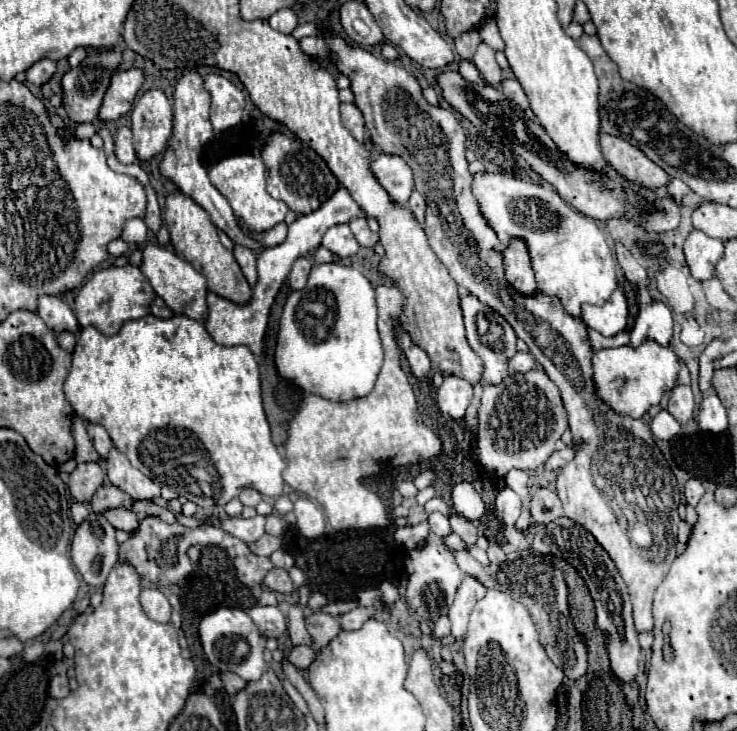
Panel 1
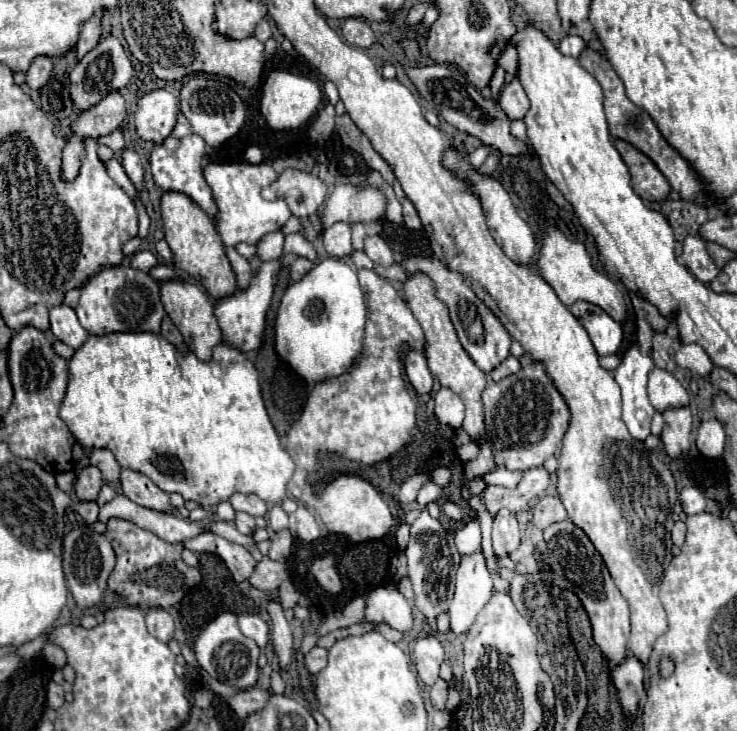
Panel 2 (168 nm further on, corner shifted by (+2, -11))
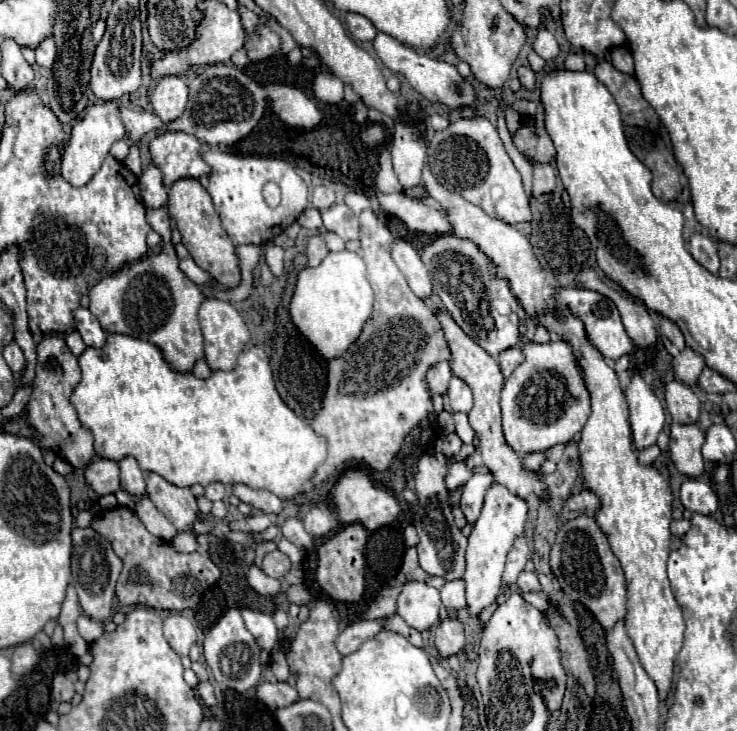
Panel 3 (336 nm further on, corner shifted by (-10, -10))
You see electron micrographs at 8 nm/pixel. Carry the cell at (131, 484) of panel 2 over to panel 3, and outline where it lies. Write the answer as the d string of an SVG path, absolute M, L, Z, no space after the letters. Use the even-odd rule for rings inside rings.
M154 472L146 474L146 494L180 532L186 532L196 518L202 518L190 488L178 488Z

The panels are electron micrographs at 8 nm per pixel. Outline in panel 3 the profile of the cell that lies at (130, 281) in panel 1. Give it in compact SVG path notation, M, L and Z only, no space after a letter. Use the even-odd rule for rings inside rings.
M146 208L146 220L164 238L164 250L156 256L140 258L122 270L102 278L92 290L90 312L98 318L106 332L128 334L148 340L164 352L174 370L192 370L194 362L204 356L202 332L198 324L198 308L204 300L200 288L178 268L178 256L170 244L170 222L166 208Z

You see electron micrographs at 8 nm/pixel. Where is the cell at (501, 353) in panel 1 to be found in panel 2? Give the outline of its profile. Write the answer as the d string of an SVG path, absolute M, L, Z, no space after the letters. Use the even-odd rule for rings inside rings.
M354 251L352 255L348 255L350 261L360 269L360 267L366 267L366 269L374 269L378 271L380 275L384 275L386 279L398 279L398 281L406 281L410 275L416 275L416 273L424 273L432 279L434 283L434 293L436 297L446 305L448 313L450 313L450 319L452 319L452 325L458 333L458 339L462 343L462 347L468 351L468 355L472 357L472 361L486 373L490 373L498 363L502 363L508 355L510 355L510 333L504 329L504 325L500 323L500 319L496 319L496 315L484 305L482 299L476 297L476 293L464 283L464 275L460 275L458 271L452 271L448 269L448 265L442 261L442 259L436 259L436 257L404 257L402 261L394 263L392 267L388 269L382 269L382 267L376 267L368 255L364 251Z

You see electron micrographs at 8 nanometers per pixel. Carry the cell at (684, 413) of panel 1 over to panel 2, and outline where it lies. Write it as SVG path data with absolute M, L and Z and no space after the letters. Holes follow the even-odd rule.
M688 407L668 409L662 413L664 429L662 429L662 449L670 459L678 459L690 449L692 435L692 415Z

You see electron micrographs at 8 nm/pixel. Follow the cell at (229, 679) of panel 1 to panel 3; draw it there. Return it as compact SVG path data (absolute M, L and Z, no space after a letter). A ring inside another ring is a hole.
M262 682L258 688L256 688L256 700L262 702L266 708L270 710L278 710L278 708L284 708L292 702L296 702L300 696L298 692L286 684L286 682L276 682L276 684L270 684L270 682Z

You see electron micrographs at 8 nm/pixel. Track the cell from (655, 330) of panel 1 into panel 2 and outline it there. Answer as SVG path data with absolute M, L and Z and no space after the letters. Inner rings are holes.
M634 345L614 371L614 379L622 389L622 419L630 435L638 441L644 441L650 435L650 421L656 413L646 393L646 381L652 367L652 357L640 353L638 345Z

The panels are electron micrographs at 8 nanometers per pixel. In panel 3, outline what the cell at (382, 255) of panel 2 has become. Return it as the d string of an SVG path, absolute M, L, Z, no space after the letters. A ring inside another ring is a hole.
M394 240L392 260L408 280L408 286L418 298L428 298L432 294L432 282L426 266L422 264L418 252L404 240Z

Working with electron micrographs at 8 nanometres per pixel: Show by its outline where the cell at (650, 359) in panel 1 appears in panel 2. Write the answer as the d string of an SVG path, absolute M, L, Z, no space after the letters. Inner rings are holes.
M652 369L648 377L648 397L656 411L688 405L688 391L666 369Z

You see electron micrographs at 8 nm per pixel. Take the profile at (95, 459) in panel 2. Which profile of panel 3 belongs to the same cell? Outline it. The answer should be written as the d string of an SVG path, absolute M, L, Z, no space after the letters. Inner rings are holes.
M126 456L118 462L120 466L120 486L128 492L128 494L134 494L134 496L144 496L146 492L146 484L144 484L144 476L142 476L142 470L138 468L136 460L132 456Z

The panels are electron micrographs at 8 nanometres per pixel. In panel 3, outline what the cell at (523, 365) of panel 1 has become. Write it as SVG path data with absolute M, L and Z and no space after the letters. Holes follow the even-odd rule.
M512 348L512 350L504 350L504 354L500 354L498 358L498 364L500 364L500 370L504 374L504 378L508 378L516 366L520 366L524 362L524 354L520 348Z

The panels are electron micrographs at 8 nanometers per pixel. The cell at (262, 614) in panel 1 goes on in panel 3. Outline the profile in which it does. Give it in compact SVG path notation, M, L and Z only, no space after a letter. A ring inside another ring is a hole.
M242 610L242 618L246 628L258 640L258 646L264 650L272 650L278 644L278 628L270 614L258 610Z

